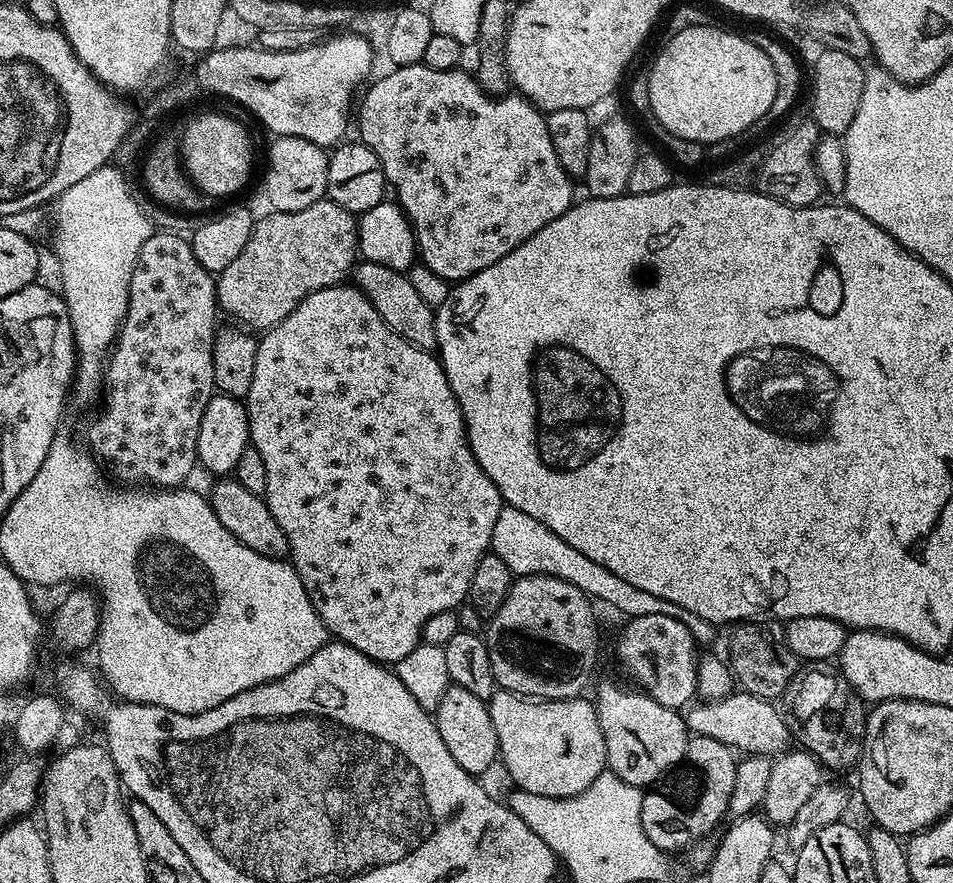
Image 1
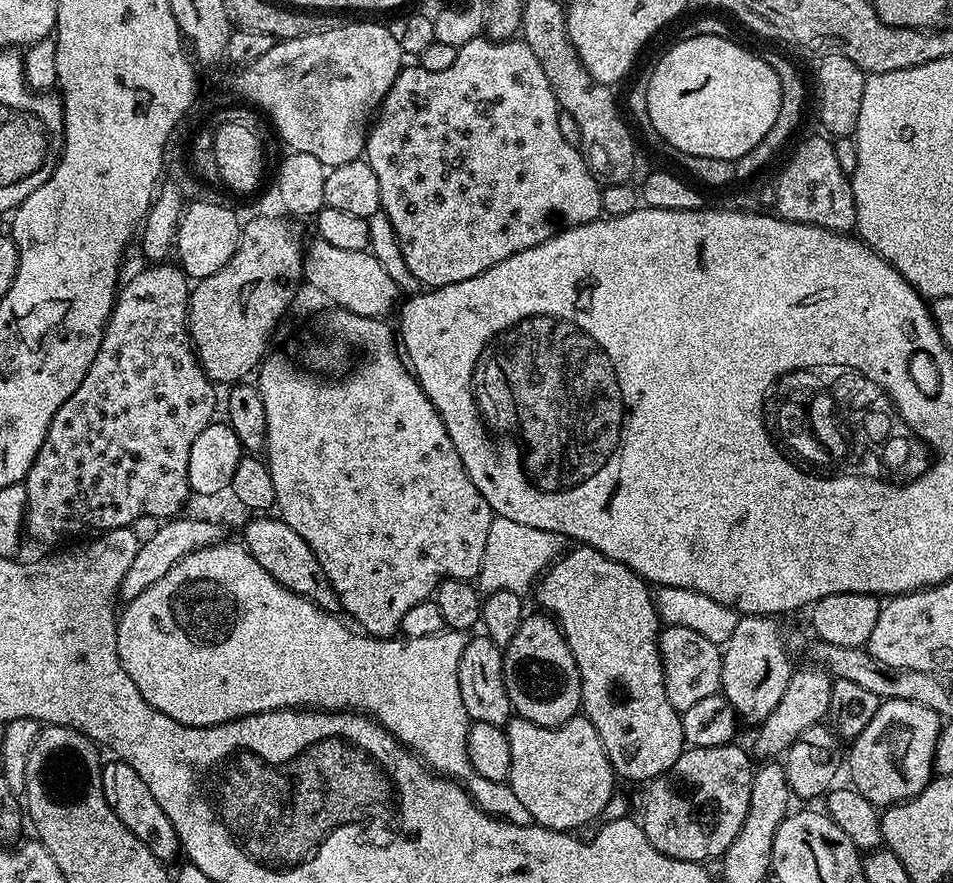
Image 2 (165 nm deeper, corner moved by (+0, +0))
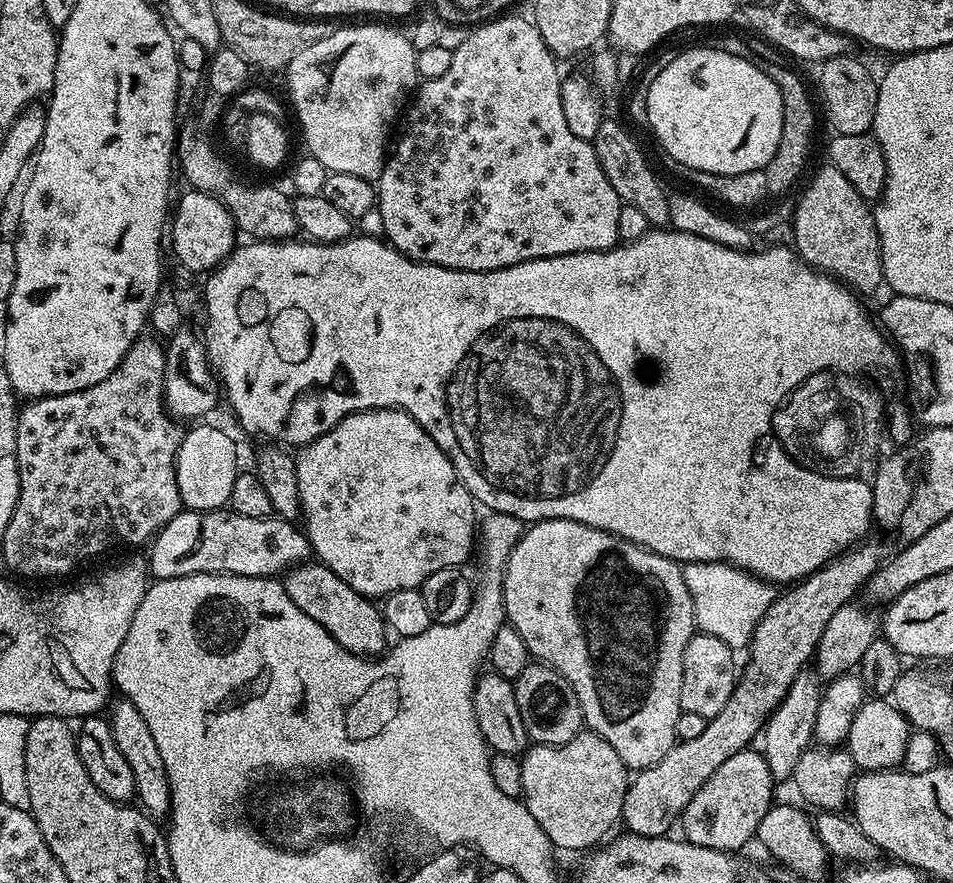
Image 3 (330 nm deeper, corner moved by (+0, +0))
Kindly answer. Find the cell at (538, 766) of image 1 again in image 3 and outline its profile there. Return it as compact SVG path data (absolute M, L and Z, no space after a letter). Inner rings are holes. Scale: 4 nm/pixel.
M582 730L565 744L532 744L523 753L520 765L524 805L530 810L530 814L534 814L534 822L542 826L553 849L591 849L613 831L611 828L615 824L621 823L622 806L630 783L630 769L622 762L622 758L618 758L614 746L610 746L610 742L603 740L596 732Z

